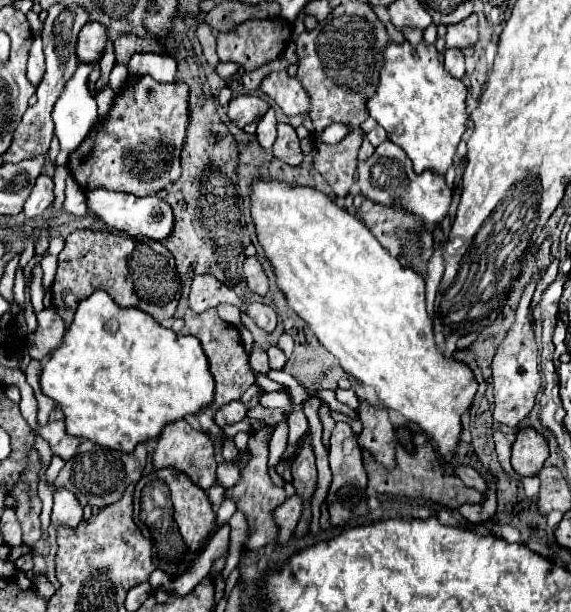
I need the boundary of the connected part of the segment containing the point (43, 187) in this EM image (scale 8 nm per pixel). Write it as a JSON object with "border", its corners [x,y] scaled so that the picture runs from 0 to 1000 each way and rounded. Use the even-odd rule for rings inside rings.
{"border":[[[72,283],[72,289],[65,289],[61,306],[54,312],[54,319],[44,328],[40,348],[47,355],[65,355],[72,351],[93,328],[93,292],[79,283]]]}

